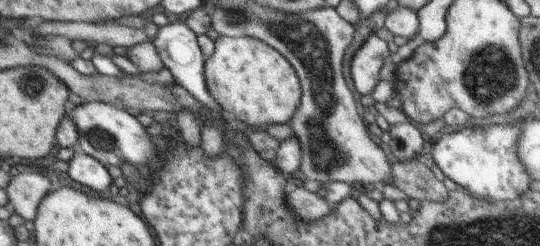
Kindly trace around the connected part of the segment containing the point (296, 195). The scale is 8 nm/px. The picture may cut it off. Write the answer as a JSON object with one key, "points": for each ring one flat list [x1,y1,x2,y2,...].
{"points":[[303,186,291,187,288,194,285,195,285,199,293,211,293,215,296,215,297,219,303,219,305,223,315,222,316,219,331,214,335,208,325,198,314,192,309,192]]}

